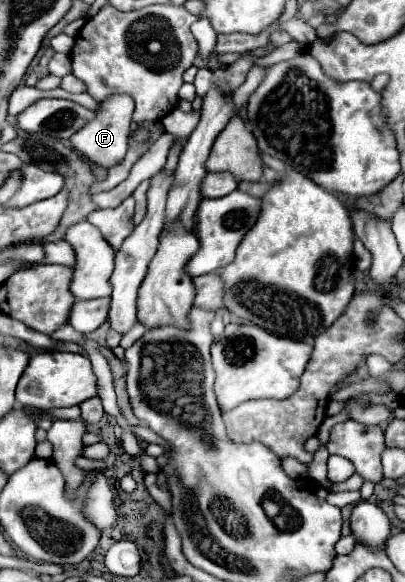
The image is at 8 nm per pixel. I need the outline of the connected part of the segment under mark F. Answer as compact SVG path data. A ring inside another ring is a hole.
M110 95L104 101L98 103L98 109L94 111L94 119L88 121L82 131L78 131L78 135L70 137L70 143L74 149L78 149L80 153L84 153L92 163L102 165L102 167L112 167L116 163L122 161L126 149L128 149L128 137L130 137L130 119L132 119L132 111L134 111L134 99L130 95Z

